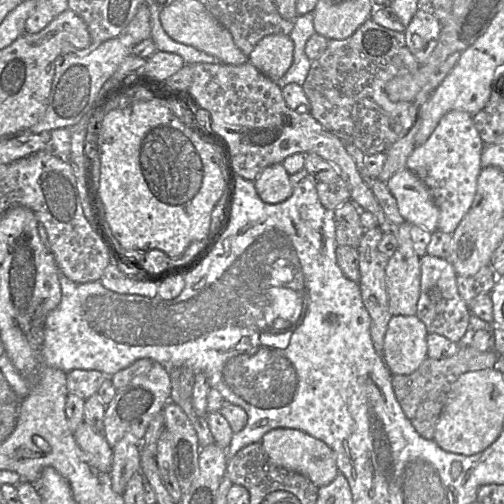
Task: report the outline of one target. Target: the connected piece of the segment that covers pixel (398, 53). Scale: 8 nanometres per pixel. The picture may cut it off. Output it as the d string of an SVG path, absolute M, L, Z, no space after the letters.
M368 18L349 38L329 40L324 53L312 61L302 85L311 105L310 114L344 144L355 145L366 156L386 152L406 134L413 119L409 114L411 102L392 102L387 96L385 86L396 76L416 73L419 67L420 64L406 45L405 33L387 29Z

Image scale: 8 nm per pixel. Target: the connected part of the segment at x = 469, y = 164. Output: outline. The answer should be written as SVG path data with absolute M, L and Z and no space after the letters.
M452 110L442 116L428 140L413 149L406 168L427 187L439 210L437 230L453 234L469 211L477 189L477 179L482 169L481 154L484 147L472 115Z

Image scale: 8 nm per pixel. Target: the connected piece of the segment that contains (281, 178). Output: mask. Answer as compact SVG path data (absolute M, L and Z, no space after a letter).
M282 163L264 168L253 182L258 196L267 204L284 202L294 190L290 175Z

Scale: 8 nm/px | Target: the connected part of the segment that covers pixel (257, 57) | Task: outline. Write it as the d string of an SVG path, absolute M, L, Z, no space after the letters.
M271 34L254 47L249 61L264 75L276 81L293 63L294 43L289 35Z

